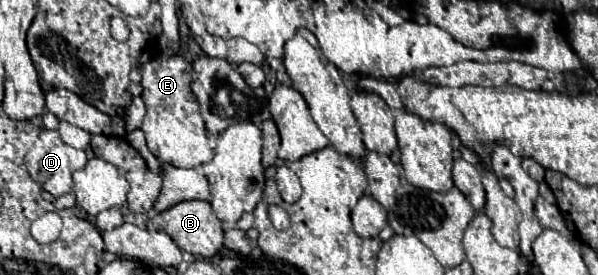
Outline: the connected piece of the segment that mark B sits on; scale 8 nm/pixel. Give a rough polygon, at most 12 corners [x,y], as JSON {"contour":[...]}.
{"contour":[[181,201],[151,217],[183,251],[211,259],[223,223],[207,201]]}

